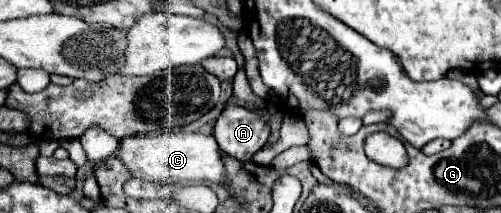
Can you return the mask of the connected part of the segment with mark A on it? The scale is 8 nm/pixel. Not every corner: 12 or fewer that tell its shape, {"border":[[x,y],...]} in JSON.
{"border":[[229,102],[213,136],[245,164],[265,146],[261,114]]}

